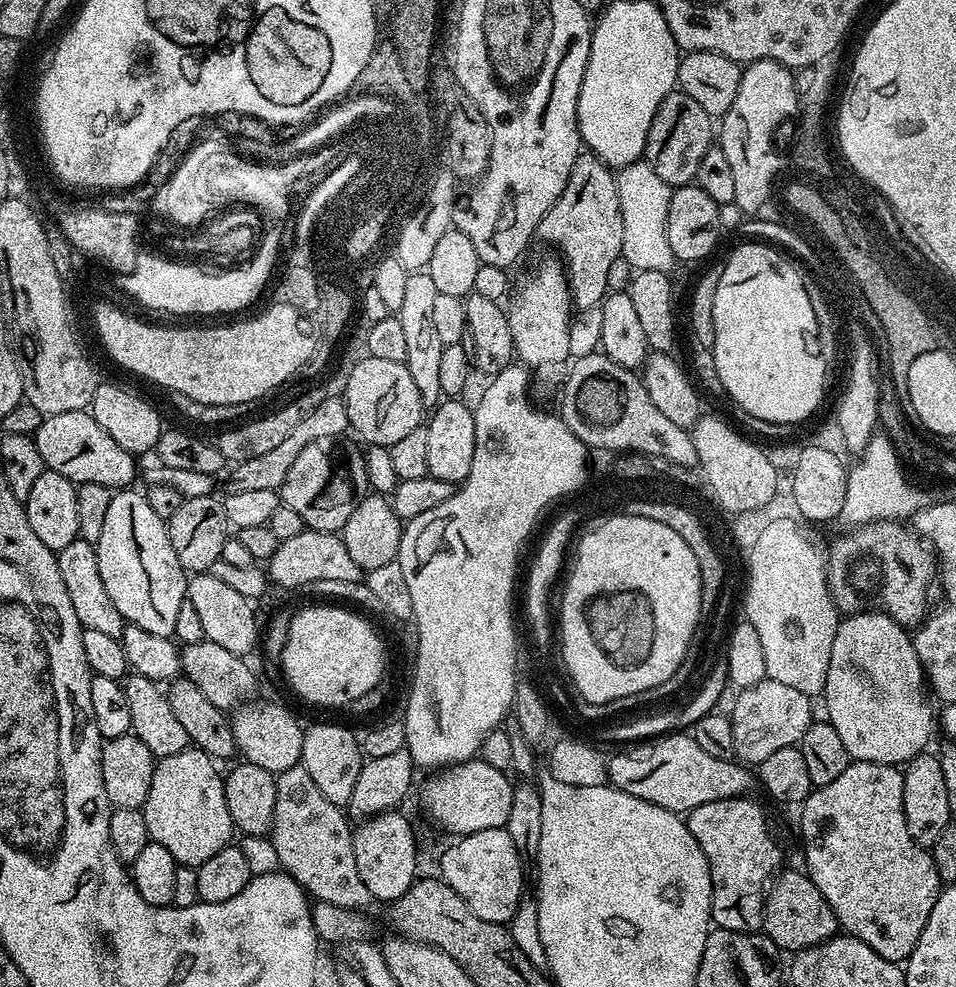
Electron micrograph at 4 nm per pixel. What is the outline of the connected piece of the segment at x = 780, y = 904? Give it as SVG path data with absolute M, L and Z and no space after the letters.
M803 871L783 872L771 881L764 898L763 935L770 937L777 948L788 954L813 948L837 935L836 915L834 910L830 910L826 898L822 898L822 890L818 890Z

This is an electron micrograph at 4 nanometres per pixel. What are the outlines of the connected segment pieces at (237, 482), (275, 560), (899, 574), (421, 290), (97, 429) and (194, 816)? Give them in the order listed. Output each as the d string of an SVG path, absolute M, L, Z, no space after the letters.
M325 395L324 401L318 406L314 406L314 410L310 414L306 414L306 418L302 418L302 422L298 422L298 426L294 426L294 430L290 430L290 435L280 445L274 446L274 450L260 455L259 458L246 458L233 463L231 465L232 473L230 473L230 468L227 473L228 481L225 482L223 491L230 493L238 490L279 490L286 482L286 474L290 474L290 466L294 466L294 458L298 458L298 454L302 454L302 450L306 450L306 446L310 446L310 442L327 441L332 438L328 436L340 436L344 431L347 433L349 428L343 399L339 395Z
M306 530L295 538L279 541L274 554L266 562L268 579L280 588L300 588L303 584L361 583L362 569L346 551L343 539L334 532Z
M896 520L874 521L845 531L845 536L840 536L832 545L827 545L828 592L836 603L837 613L862 612L871 605L873 609L886 613L894 622L909 630L915 629L923 621L930 608L928 591L934 588L938 565L931 547L915 531L908 529L907 532L903 526L903 523Z
M427 270L411 273L406 278L406 295L402 302L402 310L398 314L403 336L406 337L406 358L403 364L410 370L410 378L414 378L414 386L418 386L418 394L428 406L435 406L442 400L442 386L438 382L442 378L442 370L438 365L442 363L442 350L445 345L442 338L438 338L434 327L434 301L438 299L439 293L439 290L434 286L434 278L430 278Z
M91 411L67 412L45 416L42 426L38 426L34 437L38 446L38 454L42 454L42 462L49 472L62 474L74 485L86 482L98 482L98 486L106 486L113 490L124 490L136 476L137 457L133 453L122 450L98 422L94 422Z
M190 746L178 754L159 757L154 778L150 778L150 794L142 809L149 841L158 846L166 846L166 850L174 854L177 865L185 868L199 868L202 862L214 858L214 854L227 846L234 836L230 810L226 810L224 776L216 767L218 764L213 757L206 755L200 748Z

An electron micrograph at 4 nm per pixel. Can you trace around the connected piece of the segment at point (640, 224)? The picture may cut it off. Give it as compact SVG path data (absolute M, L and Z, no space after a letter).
M642 160L621 169L617 173L616 185L623 216L620 251L623 263L628 263L636 272L658 270L671 273L672 264L677 263L674 250L670 250L670 242L666 238L666 214L669 213L672 188Z

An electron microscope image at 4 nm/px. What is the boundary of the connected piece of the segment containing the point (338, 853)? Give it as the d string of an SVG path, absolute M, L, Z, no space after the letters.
M298 763L290 770L276 776L276 801L274 802L274 818L272 819L270 837L272 836L272 848L276 851L277 858L280 859L279 867L287 872L289 876L293 876L313 901L334 902L334 906L364 910L367 909L367 904L371 905L373 903L373 899L370 890L366 890L366 885L362 883L362 878L358 875L358 862L354 862L354 842L352 841L354 828L353 825L350 826L348 823L350 823L350 820L345 809L341 805L330 802L330 798L324 797L322 790L318 790L318 785L314 783L314 778L310 778L310 774L306 774L303 764Z

